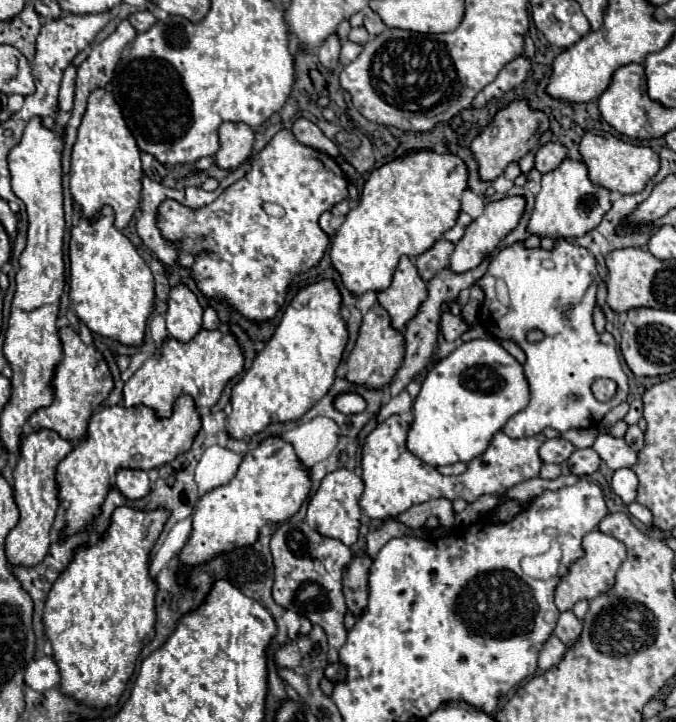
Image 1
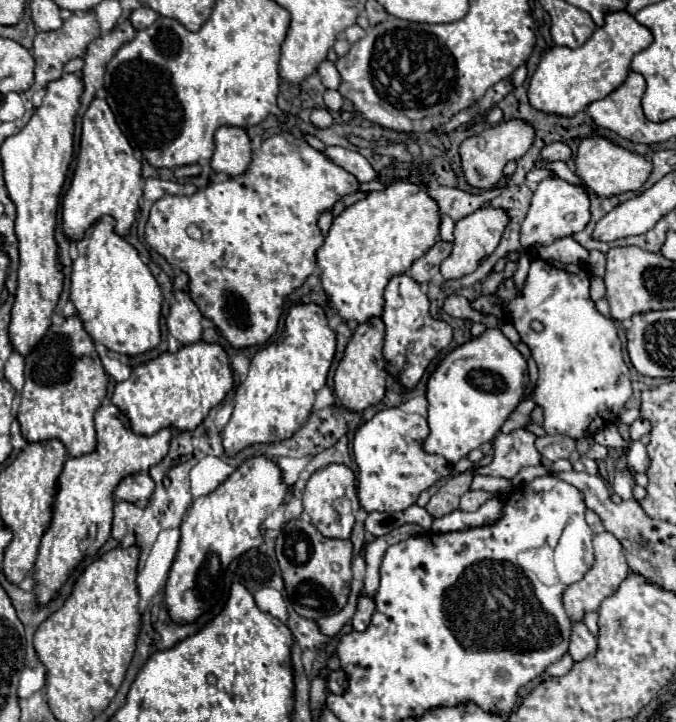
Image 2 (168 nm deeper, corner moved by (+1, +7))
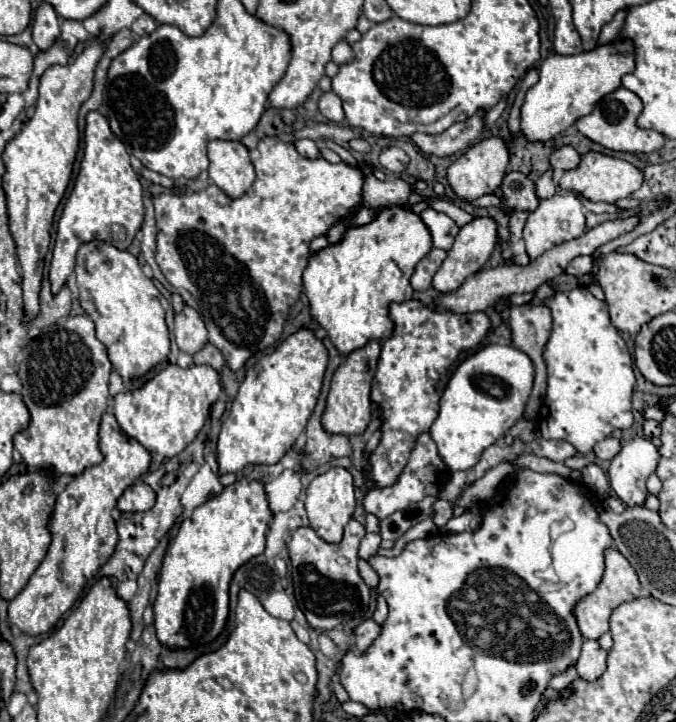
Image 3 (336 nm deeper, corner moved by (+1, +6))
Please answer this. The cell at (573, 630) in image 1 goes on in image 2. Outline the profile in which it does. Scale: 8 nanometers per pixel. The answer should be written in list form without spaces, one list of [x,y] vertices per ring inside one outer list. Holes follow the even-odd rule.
[[[572,622],[572,636],[570,636],[570,646],[568,652],[574,658],[574,662],[594,654],[596,650],[596,638],[590,634],[584,622]]]

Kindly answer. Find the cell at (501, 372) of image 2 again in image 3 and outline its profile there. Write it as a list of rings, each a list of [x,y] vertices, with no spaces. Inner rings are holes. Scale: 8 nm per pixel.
[[[488,345],[468,357],[450,377],[440,413],[430,435],[450,471],[466,471],[478,463],[484,449],[494,445],[522,417],[534,383],[534,365],[526,353],[512,345]]]

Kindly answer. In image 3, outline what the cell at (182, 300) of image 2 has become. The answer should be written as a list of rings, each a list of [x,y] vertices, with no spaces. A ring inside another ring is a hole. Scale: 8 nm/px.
[[[184,307],[182,313],[174,319],[174,337],[180,347],[180,351],[194,355],[208,343],[208,331],[204,327],[204,321],[192,307]]]

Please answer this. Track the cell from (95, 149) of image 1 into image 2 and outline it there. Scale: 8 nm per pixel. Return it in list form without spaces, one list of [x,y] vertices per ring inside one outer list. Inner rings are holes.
[[[94,98],[82,118],[82,138],[78,164],[72,184],[62,202],[64,232],[68,238],[80,238],[100,216],[110,214],[116,220],[116,234],[126,236],[134,224],[138,200],[142,196],[142,164],[122,134],[116,118],[104,98]]]

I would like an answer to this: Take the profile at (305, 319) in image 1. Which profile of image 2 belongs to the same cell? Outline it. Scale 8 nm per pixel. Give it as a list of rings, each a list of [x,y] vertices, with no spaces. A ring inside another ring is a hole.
[[[316,302],[296,304],[288,310],[284,322],[286,326],[282,336],[274,344],[268,344],[256,352],[256,356],[250,362],[246,380],[236,388],[234,412],[228,424],[224,426],[224,434],[222,434],[226,454],[236,454],[242,448],[256,442],[278,442],[290,438],[306,422],[316,402],[318,390],[326,384],[326,376],[336,352],[336,332],[328,326],[326,312]]]

